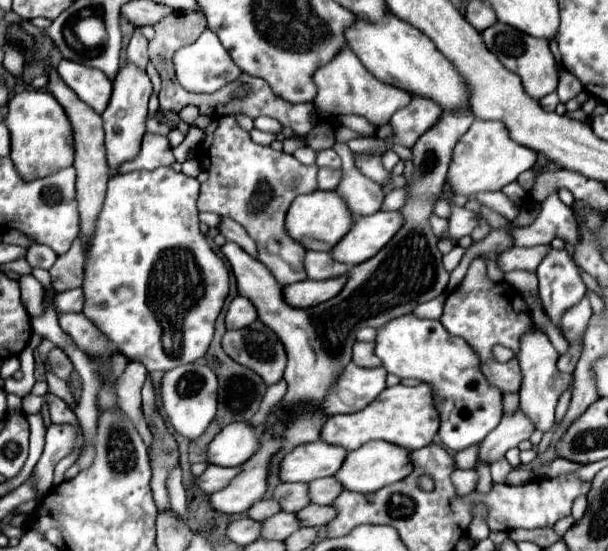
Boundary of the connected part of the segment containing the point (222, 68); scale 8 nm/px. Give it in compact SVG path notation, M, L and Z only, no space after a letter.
M207 29L195 43L181 47L173 57L173 67L177 73L177 81L193 93L215 93L225 83L231 83L241 75L241 69L227 55L225 47L219 43L217 35L211 29Z

